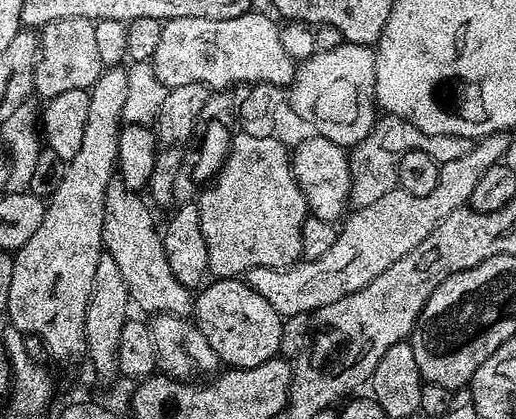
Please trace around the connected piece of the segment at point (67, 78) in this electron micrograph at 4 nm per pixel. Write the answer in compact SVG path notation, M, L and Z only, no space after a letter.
M84 17L54 19L40 28L38 60L34 66L34 90L43 100L60 97L68 89L89 89L102 76L103 66L96 46L95 20Z

